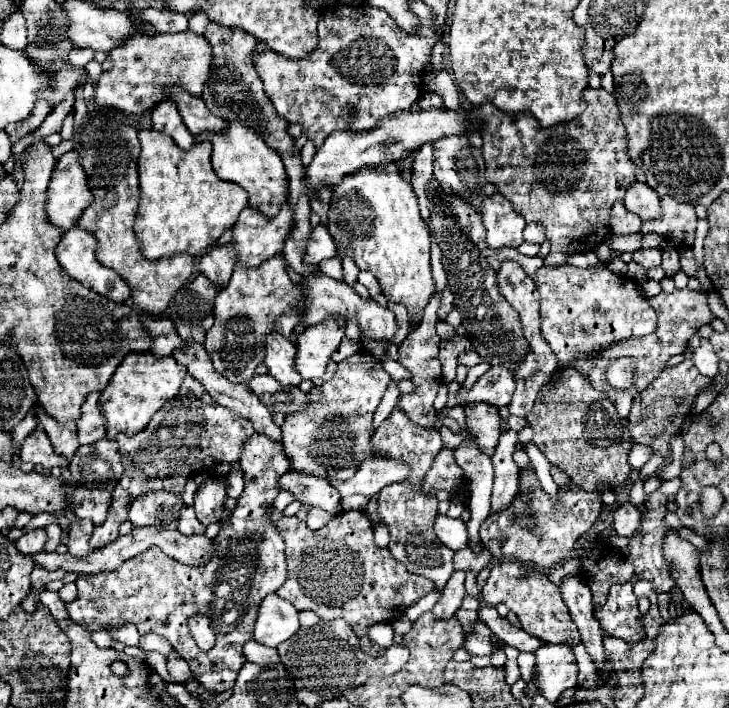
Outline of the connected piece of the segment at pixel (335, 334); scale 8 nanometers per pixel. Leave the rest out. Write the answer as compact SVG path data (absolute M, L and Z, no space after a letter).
M328 319L298 335L296 370L303 380L320 379L326 373L332 353L344 339L344 325L342 319Z

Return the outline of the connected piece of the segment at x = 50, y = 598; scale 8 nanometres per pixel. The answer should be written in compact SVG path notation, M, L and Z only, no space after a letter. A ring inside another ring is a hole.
M44 589L44 591L40 591L40 601L50 609L50 613L54 615L56 621L68 619L68 615L66 615L66 603L60 599L58 593Z

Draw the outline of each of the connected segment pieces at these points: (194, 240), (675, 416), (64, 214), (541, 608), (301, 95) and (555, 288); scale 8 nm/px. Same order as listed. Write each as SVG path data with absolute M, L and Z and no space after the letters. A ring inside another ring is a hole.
M142 129L138 133L138 139L142 145L142 151L138 157L140 205L138 205L134 231L142 241L142 255L150 261L156 261L160 257L174 255L174 253L190 253L192 257L202 255L220 239L220 235L226 229L230 229L236 223L240 211L248 205L246 191L236 183L226 183L218 179L218 175L210 165L212 145L208 141L196 143L196 147L192 147L190 151L182 151L176 147L176 143L168 135L162 135L160 131L154 131L154 129Z
M686 359L684 363L680 363L676 367L664 369L660 373L660 377L654 379L632 401L632 409L630 409L630 415L628 415L628 429L630 429L634 443L648 445L654 451L654 455L670 459L670 455L672 455L670 441L674 439L674 435L680 433L682 425L686 423L686 417L688 417L690 407L694 405L698 393L704 387L708 387L710 383L712 383L712 379L702 375L690 359Z
M76 149L64 153L54 167L54 173L48 185L46 213L50 223L60 227L62 231L68 231L70 227L74 227L82 211L94 199L80 159L82 157Z
M504 561L490 569L490 577L482 587L482 597L486 603L504 603L510 611L518 615L522 629L546 643L566 643L570 649L580 641L578 629L570 619L568 607L560 597L556 585L540 569L524 569L520 561Z
M412 1L412 9L422 19L422 29L418 35L404 33L394 19L370 5L330 5L320 11L320 23L318 23L318 49L314 49L304 59L286 59L270 49L266 49L262 55L254 51L254 65L262 81L264 91L268 99L272 101L278 115L286 119L288 125L298 123L302 127L302 133L314 141L316 147L324 143L324 139L336 130L366 131L370 127L376 127L382 119L394 115L396 111L406 111L416 103L416 93L422 89L422 71L426 61L430 59L436 31L434 31L434 11L424 1ZM348 109L354 109L354 115L348 115Z
M540 267L534 275L540 291L540 321L542 337L558 357L560 367L574 367L578 359L610 347L612 343L644 337L654 333L656 311L648 299L638 291L634 279L612 273L606 267Z

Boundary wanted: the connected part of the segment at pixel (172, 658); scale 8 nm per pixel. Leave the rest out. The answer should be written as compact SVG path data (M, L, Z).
M174 650L168 655L167 668L171 678L176 683L182 684L193 677L186 661Z

